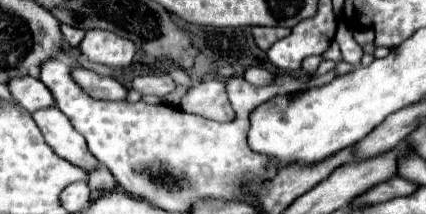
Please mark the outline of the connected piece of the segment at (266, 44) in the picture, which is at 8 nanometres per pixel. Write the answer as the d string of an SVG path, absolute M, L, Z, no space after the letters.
M255 26L253 28L253 38L255 38L255 44L261 48L261 50L267 50L271 48L277 40L289 36L289 28L281 28L281 26L275 26L275 28L261 28L261 26Z

